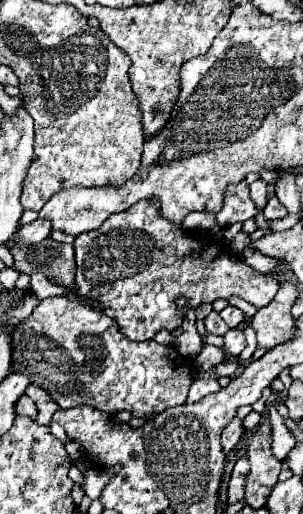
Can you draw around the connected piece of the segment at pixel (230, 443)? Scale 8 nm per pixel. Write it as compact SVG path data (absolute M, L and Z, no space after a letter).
M234 417L232 423L230 423L228 427L224 427L220 439L222 439L222 449L224 449L226 455L228 455L228 453L236 447L236 443L240 441L242 429L244 429L244 427L242 427L242 419L240 419L240 417Z

